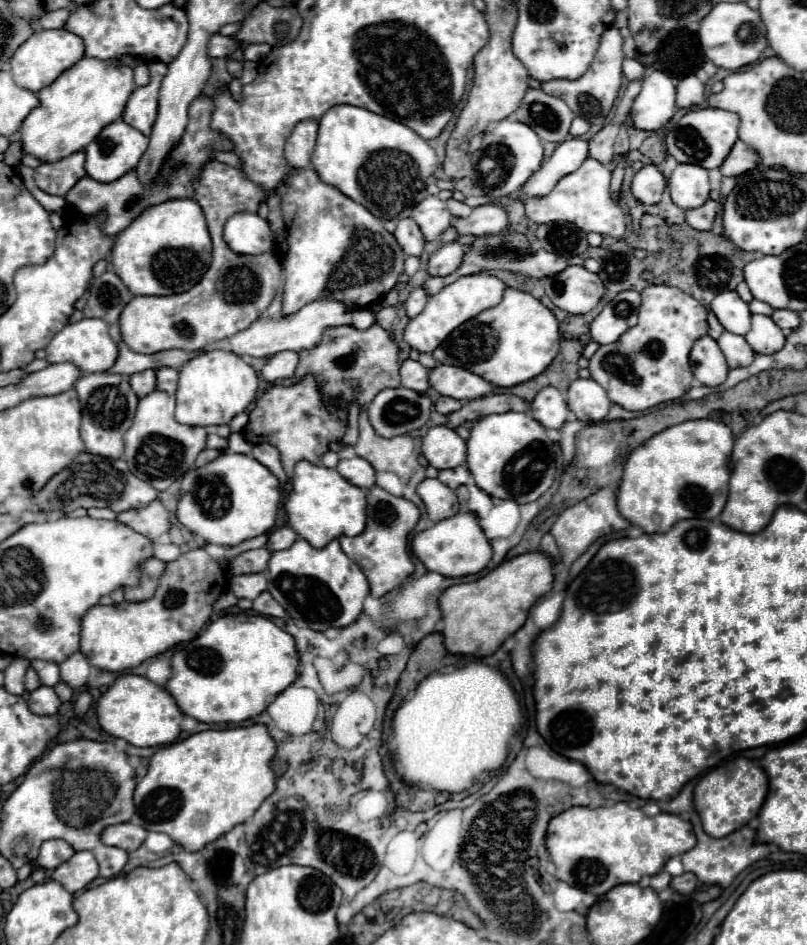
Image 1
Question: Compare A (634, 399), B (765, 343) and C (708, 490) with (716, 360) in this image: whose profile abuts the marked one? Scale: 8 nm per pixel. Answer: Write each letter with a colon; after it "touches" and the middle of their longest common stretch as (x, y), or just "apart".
A: touches (691, 348)
B: apart
C: apart

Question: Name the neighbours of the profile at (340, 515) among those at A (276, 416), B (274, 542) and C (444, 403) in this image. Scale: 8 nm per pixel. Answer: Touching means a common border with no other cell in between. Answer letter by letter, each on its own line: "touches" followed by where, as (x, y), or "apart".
A: touches (302, 460)
B: touches (292, 530)
C: apart

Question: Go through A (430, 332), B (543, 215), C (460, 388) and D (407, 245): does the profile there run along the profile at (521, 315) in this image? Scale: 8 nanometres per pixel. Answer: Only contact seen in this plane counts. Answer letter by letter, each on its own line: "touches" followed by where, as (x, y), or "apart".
A: touches (471, 318)
B: apart
C: touches (469, 371)
D: apart

